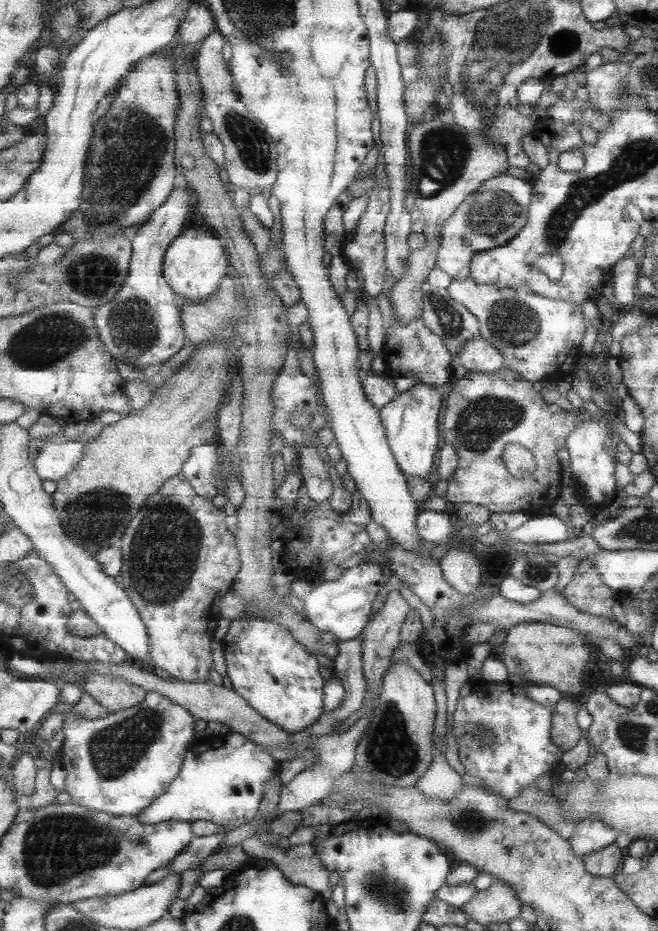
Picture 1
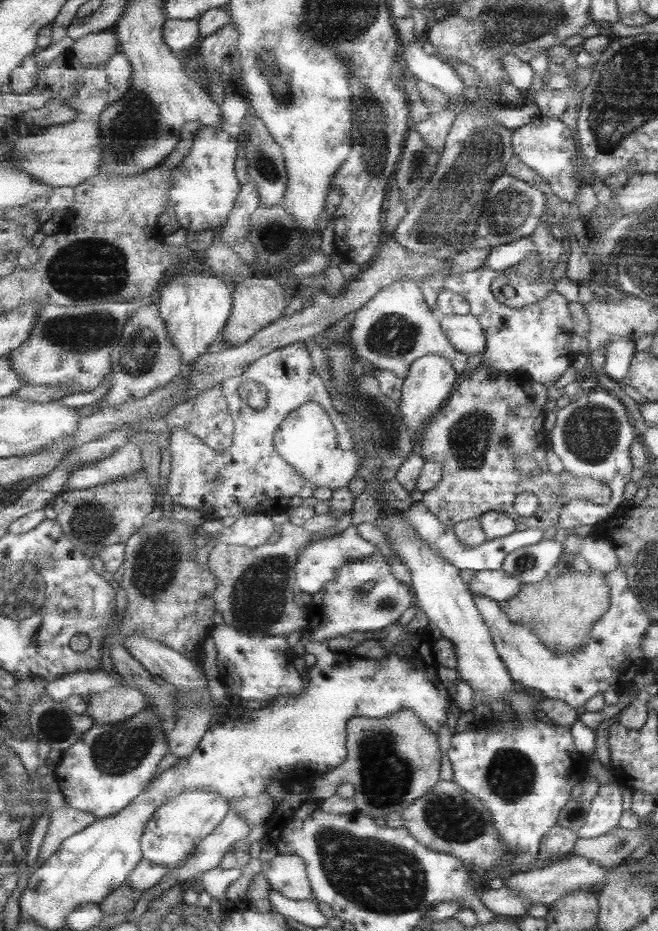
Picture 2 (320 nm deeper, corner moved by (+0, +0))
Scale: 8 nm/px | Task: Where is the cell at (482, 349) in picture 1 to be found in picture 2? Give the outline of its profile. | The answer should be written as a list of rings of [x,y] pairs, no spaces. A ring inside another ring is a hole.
[[[470,312],[466,315],[448,314],[440,323],[456,350],[467,356],[485,356],[487,339],[477,317]]]

